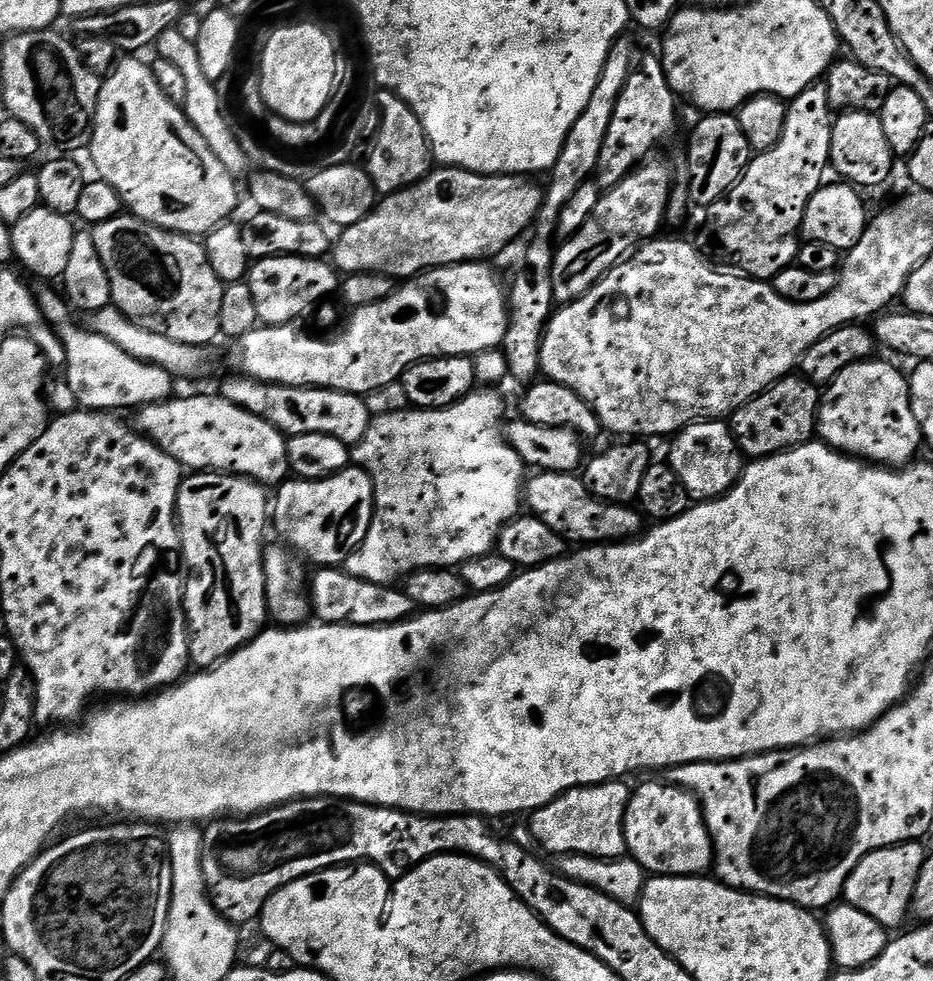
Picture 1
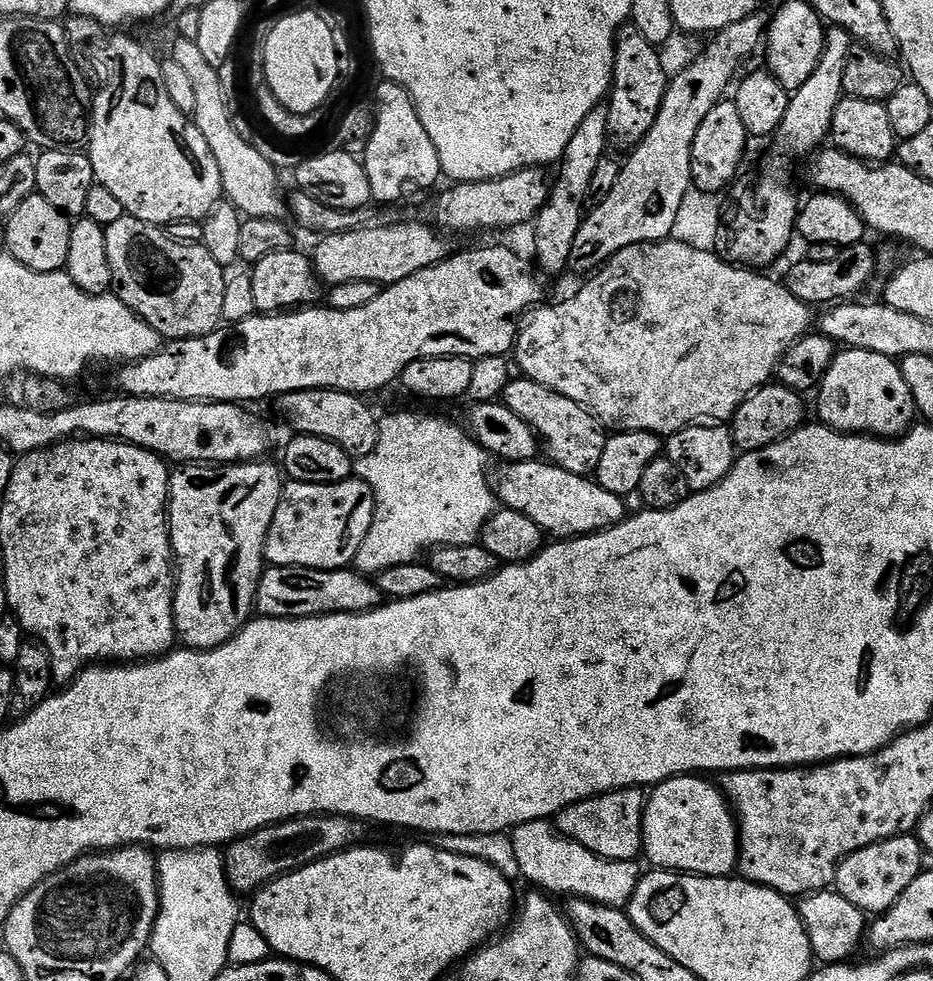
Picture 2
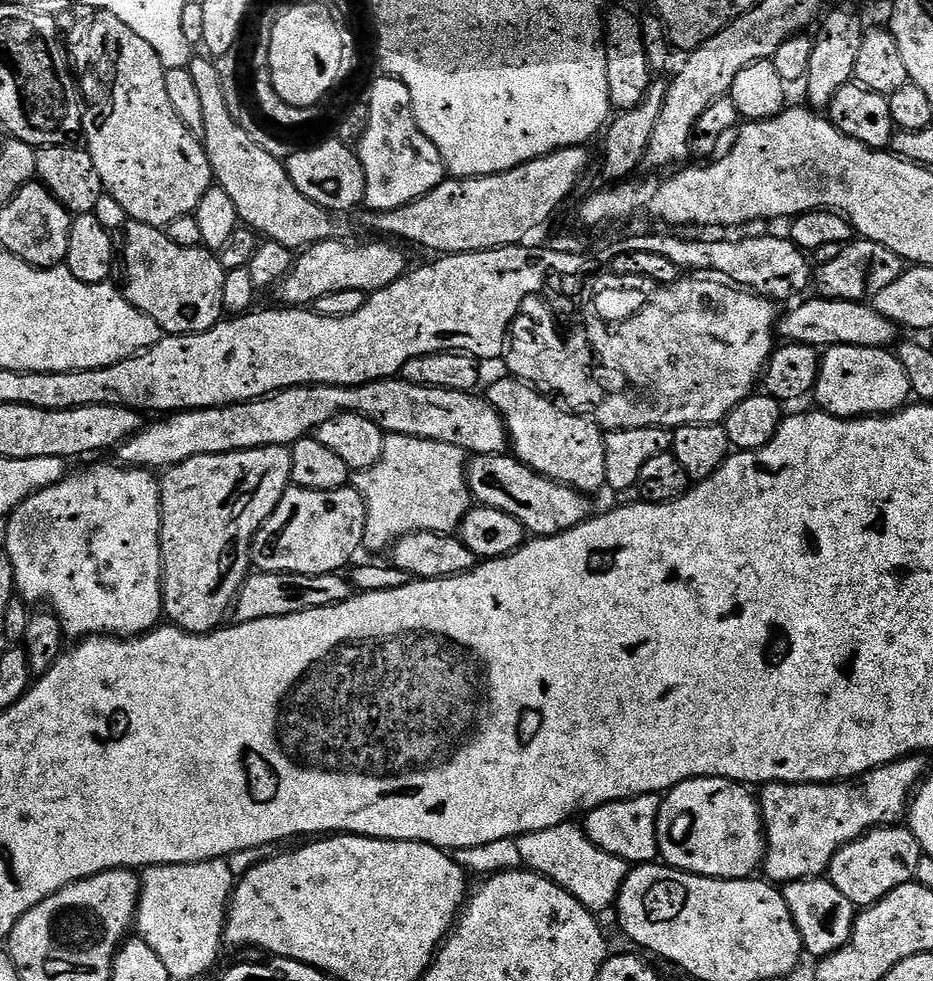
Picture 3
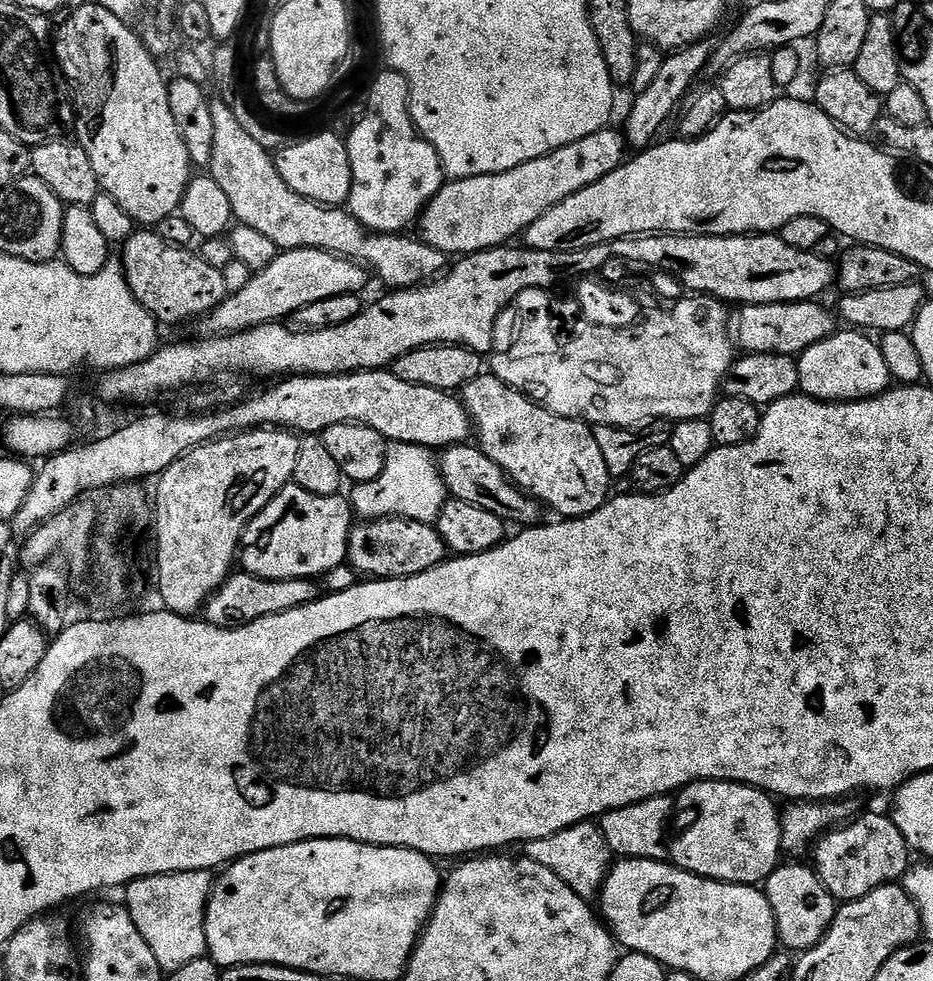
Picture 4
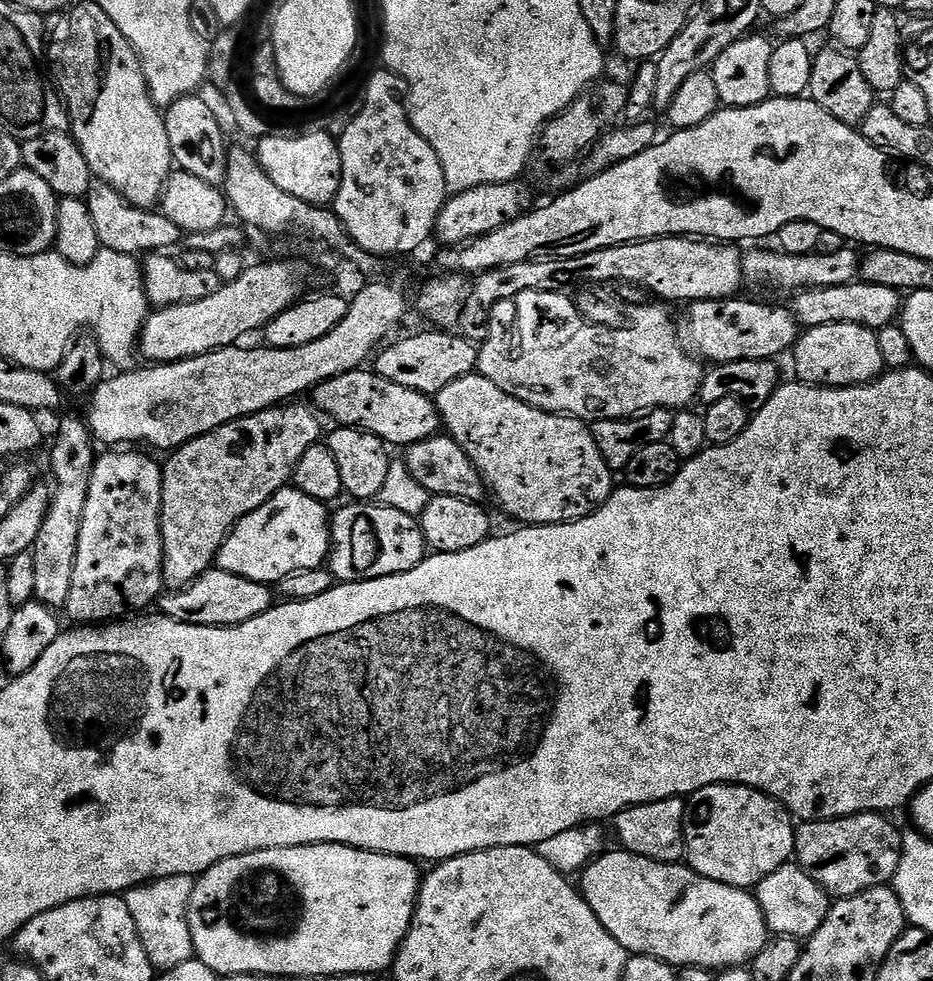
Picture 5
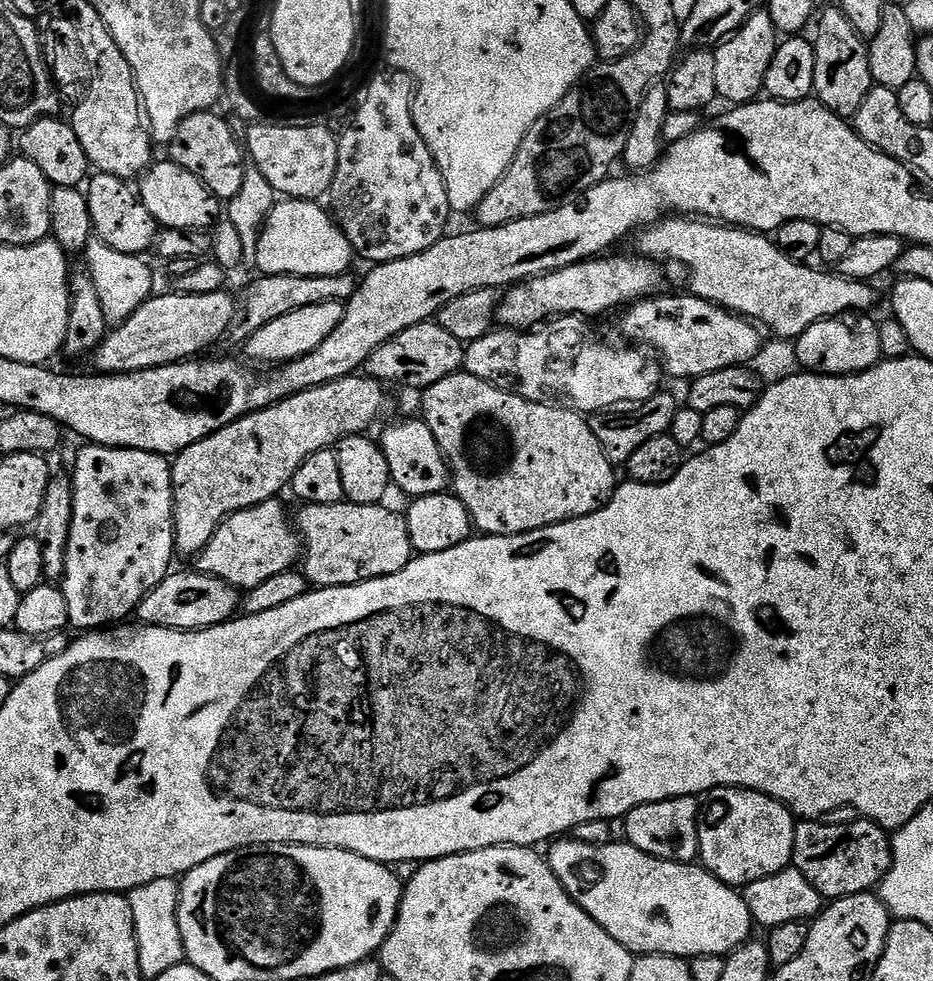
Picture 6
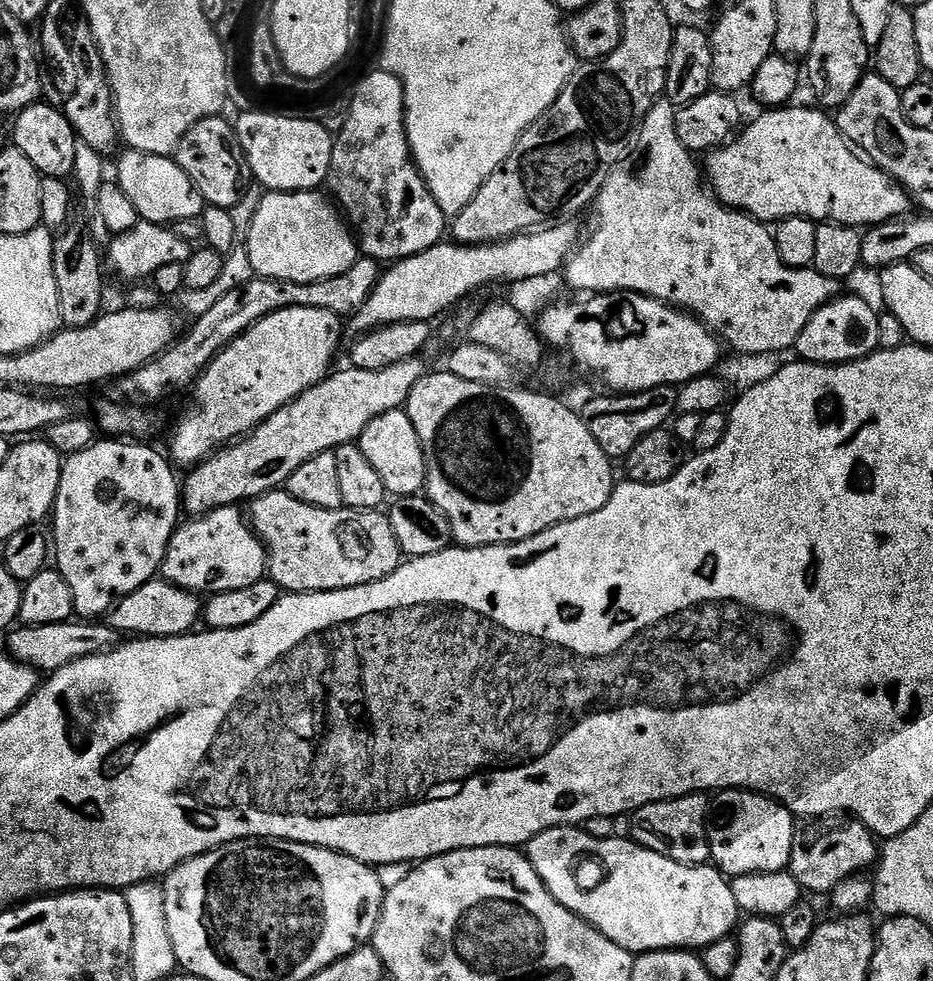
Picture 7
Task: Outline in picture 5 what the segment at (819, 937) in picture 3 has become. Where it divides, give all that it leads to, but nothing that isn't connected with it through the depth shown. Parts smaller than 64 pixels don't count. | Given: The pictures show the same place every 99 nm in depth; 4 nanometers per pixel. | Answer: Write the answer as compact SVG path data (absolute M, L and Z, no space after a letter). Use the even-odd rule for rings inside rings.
M795 862L784 864L778 870L774 870L774 874L762 878L762 882L754 890L754 895L766 918L768 931L773 937L793 936L795 940L807 941L828 917L830 907L828 893Z

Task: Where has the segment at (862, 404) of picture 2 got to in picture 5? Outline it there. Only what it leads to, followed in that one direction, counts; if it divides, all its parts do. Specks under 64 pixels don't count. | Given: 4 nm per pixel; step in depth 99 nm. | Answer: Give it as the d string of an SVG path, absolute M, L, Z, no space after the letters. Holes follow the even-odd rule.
M823 324L807 329L796 341L790 359L796 367L795 379L802 384L815 384L817 388L853 388L870 384L885 371L876 332L857 324Z

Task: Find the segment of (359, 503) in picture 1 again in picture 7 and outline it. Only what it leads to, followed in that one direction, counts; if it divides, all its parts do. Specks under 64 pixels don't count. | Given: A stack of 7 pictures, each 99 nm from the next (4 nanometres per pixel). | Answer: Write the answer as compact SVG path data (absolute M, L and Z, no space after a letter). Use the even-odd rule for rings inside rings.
M233 506L185 519L170 538L162 576L188 592L215 594L254 586L254 582L265 579L267 571L268 553L264 541L252 531L241 509Z

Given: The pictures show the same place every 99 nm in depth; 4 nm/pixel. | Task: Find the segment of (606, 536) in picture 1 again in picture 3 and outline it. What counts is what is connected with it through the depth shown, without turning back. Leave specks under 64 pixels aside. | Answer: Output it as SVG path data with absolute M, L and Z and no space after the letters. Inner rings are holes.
M511 454L503 456L472 456L466 464L466 475L468 478L468 490L472 494L473 501L477 505L485 504L494 510L502 510L502 514L510 514L510 518L518 518L522 522L525 533L533 537L557 536L574 526L586 523L592 519L594 509L587 495L583 492L576 492L573 488L567 488L565 484L559 484L553 480L547 480L539 476L530 466L517 460Z

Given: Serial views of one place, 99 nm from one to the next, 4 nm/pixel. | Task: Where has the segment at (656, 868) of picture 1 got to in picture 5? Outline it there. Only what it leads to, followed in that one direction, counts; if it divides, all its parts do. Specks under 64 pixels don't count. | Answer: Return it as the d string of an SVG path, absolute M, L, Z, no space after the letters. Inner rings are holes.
M715 784L714 786L706 786L702 790L698 790L693 796L687 797L684 809L684 850L687 867L692 868L698 874L702 874L702 878L710 878L714 882L722 882L731 888L755 890L762 882L762 878L767 878L769 874L774 874L774 870L778 870L782 865L789 863L793 859L796 851L794 817L773 796L767 796L764 792L748 788L744 784Z

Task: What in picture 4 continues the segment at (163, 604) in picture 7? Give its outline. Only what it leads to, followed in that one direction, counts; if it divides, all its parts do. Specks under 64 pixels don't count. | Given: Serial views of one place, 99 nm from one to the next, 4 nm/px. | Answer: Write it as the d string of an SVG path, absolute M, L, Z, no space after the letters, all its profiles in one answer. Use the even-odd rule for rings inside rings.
M236 570L204 605L202 616L207 623L219 628L241 628L255 620L270 618L274 614L286 614L286 610L298 610L314 603L321 595L321 585L312 578L263 580L246 571Z

